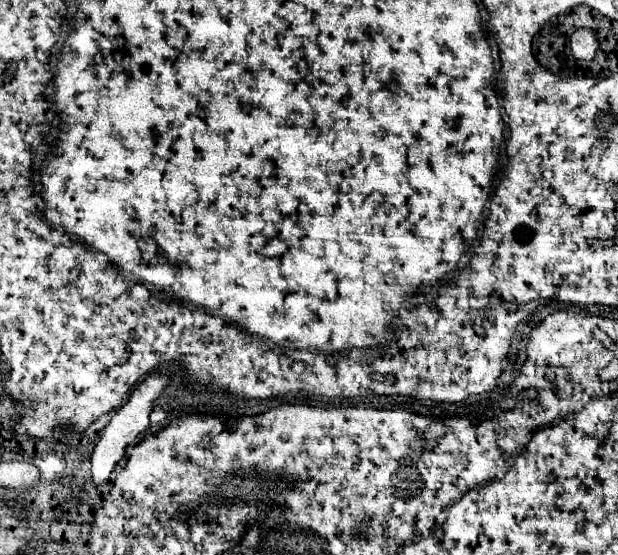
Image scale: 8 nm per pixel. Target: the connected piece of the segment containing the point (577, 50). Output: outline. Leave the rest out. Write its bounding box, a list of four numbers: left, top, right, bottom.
[571,28,597,60]

